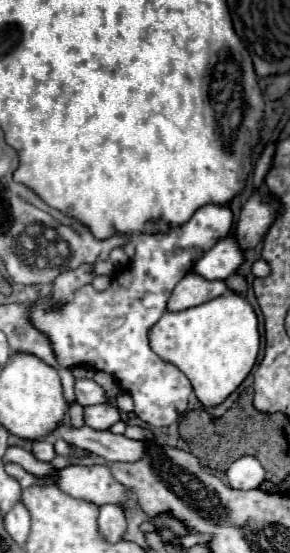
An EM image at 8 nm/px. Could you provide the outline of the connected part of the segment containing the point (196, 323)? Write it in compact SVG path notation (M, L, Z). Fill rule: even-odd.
M222 294L182 312L166 312L150 332L150 346L188 376L204 406L216 406L242 384L256 362L260 348L258 318L244 296Z

